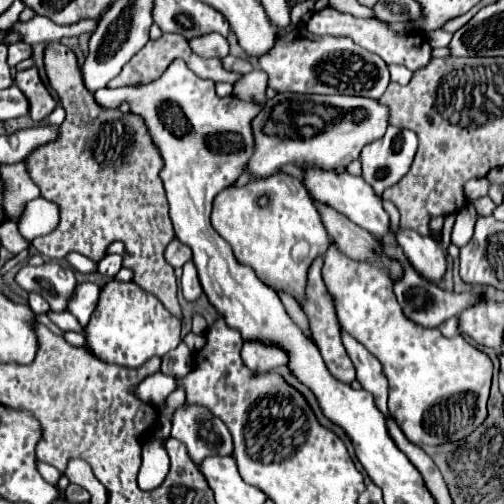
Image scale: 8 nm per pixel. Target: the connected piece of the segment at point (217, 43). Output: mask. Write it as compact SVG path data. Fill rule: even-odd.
M217 32L193 38L193 40L189 40L189 46L201 58L225 58L225 56L229 56L229 42L225 36L221 36Z

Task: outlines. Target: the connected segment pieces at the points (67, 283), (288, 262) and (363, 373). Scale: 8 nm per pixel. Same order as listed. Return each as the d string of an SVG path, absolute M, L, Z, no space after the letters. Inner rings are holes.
M45 262L43 266L25 266L25 268L21 268L19 274L17 274L17 284L21 288L25 288L27 292L41 294L49 302L53 312L67 312L69 296L73 296L73 288L77 286L77 280L75 280L73 268L65 268L59 262Z
M275 172L269 178L257 178L245 186L229 186L217 194L213 206L213 228L229 242L235 258L241 264L251 266L257 276L275 290L287 290L293 298L301 298L305 290L307 270L317 256L323 256L329 248L329 236L321 222L321 216L303 188L301 180ZM297 242L307 242L309 250L297 252Z
M345 330L341 332L343 336L343 346L349 354L349 358L355 364L357 370L357 380L361 382L361 386L373 394L377 408L387 416L387 378L381 370L379 360L363 346L359 344L355 338L351 338Z

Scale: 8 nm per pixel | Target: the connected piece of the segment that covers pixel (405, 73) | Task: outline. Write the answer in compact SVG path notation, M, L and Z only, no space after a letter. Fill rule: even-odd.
M397 64L389 66L389 72L391 72L391 80L399 82L399 84L407 84L413 76L413 72L409 72L405 66L397 66Z

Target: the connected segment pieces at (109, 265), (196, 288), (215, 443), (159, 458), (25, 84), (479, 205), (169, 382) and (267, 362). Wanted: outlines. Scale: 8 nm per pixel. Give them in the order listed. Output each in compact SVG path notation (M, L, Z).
M107 254L101 262L99 262L99 272L107 278L115 278L117 272L121 270L121 264L123 264L123 258L119 254Z
M187 262L183 266L183 276L181 276L181 290L183 290L183 296L187 300L197 300L201 294L203 294L203 288L199 281L197 270L195 270L195 264L193 262Z
M179 406L173 412L171 436L181 440L195 464L205 456L227 456L233 452L233 440L227 426L205 406Z
M157 438L147 440L143 446L143 466L139 470L139 488L153 490L157 488L169 470L169 456L163 448L163 442Z
M27 68L23 72L17 72L15 84L21 88L25 98L29 100L29 116L35 122L45 120L57 106L57 102L51 98L49 90L43 86L37 68Z
M483 196L483 198L475 200L473 204L475 204L475 210L477 210L479 216L491 216L493 210L495 210L495 202L489 200L489 196Z
M161 372L147 376L145 380L141 380L141 384L133 390L133 394L151 406L159 406L177 386L177 380L173 376L163 376Z
M245 342L241 358L251 372L271 372L287 364L287 354L281 348L265 346L261 342Z

